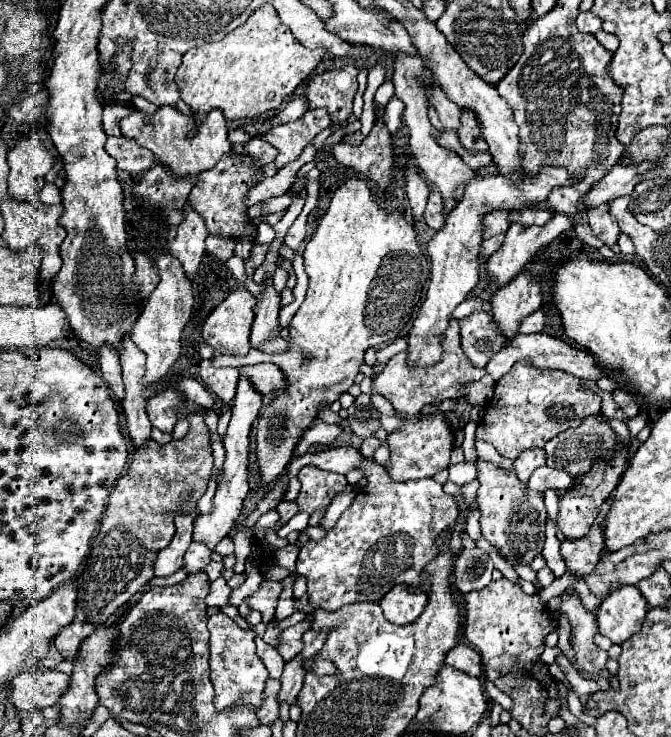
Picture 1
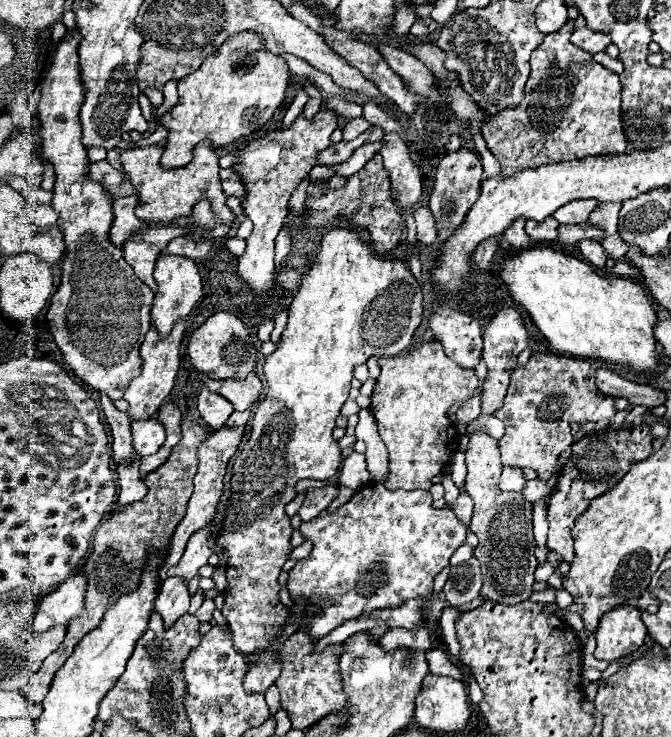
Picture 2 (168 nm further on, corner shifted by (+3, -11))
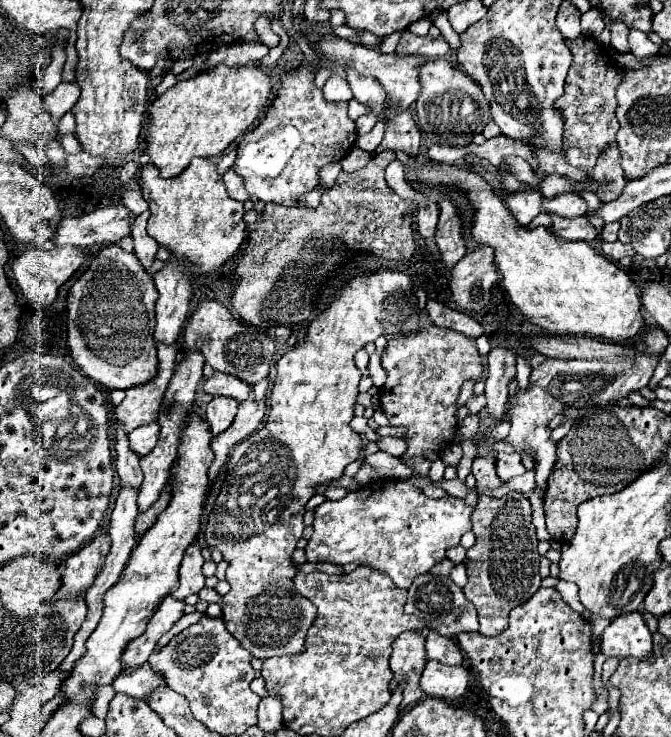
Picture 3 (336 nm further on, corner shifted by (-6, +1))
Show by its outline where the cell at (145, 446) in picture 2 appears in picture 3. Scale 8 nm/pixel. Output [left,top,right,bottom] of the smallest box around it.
[129,422,159,456]

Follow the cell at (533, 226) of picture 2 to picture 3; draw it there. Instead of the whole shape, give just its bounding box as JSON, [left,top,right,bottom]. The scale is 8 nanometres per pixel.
[551,216,597,242]

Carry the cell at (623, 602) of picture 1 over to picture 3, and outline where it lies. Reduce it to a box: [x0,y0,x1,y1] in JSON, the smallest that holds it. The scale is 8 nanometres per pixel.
[601,612,651,658]

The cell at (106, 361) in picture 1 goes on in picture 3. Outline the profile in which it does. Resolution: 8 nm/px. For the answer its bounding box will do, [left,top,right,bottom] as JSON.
[115,426,143,488]

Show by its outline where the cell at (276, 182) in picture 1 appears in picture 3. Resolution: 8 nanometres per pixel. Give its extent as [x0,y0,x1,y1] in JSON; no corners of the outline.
[131,210,159,268]

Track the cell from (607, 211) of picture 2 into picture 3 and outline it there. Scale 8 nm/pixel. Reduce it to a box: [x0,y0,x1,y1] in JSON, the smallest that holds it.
[591,144,627,202]

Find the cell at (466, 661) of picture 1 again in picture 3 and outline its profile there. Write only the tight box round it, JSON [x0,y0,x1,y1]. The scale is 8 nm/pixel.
[427,630,463,664]

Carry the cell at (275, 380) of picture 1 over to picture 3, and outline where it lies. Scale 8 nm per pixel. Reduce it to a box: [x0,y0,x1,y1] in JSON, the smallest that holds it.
[203,372,251,402]

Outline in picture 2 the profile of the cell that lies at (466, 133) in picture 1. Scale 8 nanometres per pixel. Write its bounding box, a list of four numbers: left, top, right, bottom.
[428,146,482,242]

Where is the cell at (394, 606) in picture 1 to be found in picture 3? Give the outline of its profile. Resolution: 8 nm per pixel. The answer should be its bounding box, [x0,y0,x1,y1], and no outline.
[391,632,425,710]

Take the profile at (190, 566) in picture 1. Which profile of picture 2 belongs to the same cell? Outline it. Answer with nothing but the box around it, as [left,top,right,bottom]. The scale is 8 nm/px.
[154,576,190,626]

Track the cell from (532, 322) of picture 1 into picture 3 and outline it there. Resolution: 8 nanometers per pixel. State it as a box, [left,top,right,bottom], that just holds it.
[516,356,531,390]

